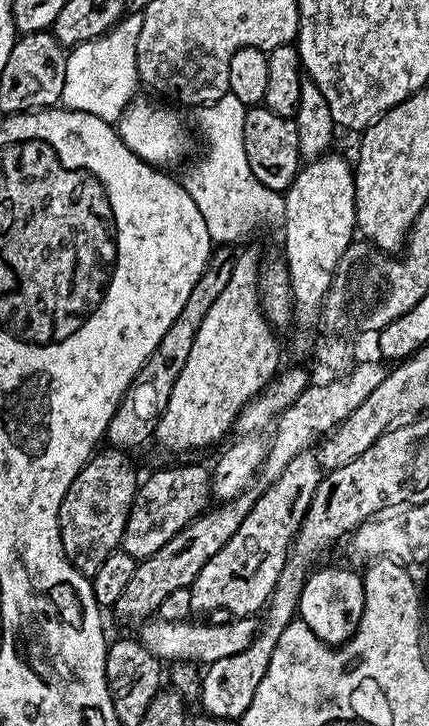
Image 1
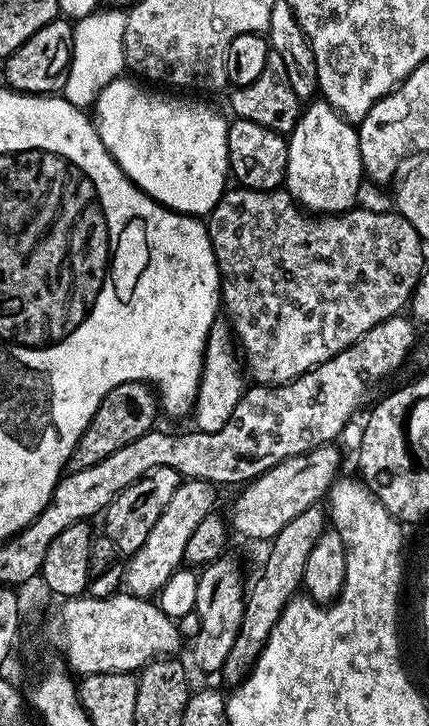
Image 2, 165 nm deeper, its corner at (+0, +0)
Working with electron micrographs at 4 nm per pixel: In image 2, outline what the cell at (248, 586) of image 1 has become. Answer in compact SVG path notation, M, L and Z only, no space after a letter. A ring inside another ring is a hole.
M228 559L213 560L198 576L195 612L200 619L200 629L196 636L190 640L190 646L192 646L193 662L204 672L219 673L223 669L226 658L230 654L230 646L234 646L234 638L238 638L238 630L242 626L242 618L244 617L244 602L246 599L244 576L240 573L239 566L234 561Z

